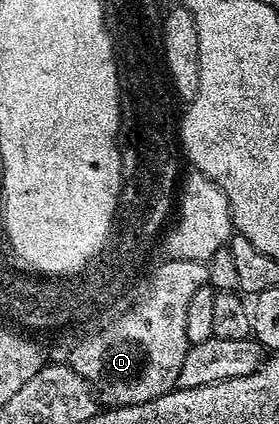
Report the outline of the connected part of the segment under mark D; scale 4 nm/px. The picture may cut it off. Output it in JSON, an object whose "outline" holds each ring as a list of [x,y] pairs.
{"outline":[[[163,260],[163,263],[151,274],[151,283],[147,286],[147,299],[136,304],[132,310],[127,310],[112,326],[99,330],[96,334],[87,334],[71,350],[69,365],[86,382],[90,382],[94,393],[108,407],[136,406],[145,404],[154,398],[160,398],[179,385],[181,364],[185,364],[187,347],[185,336],[185,319],[189,309],[189,300],[197,293],[197,288],[209,283],[207,263],[197,260]]]}

